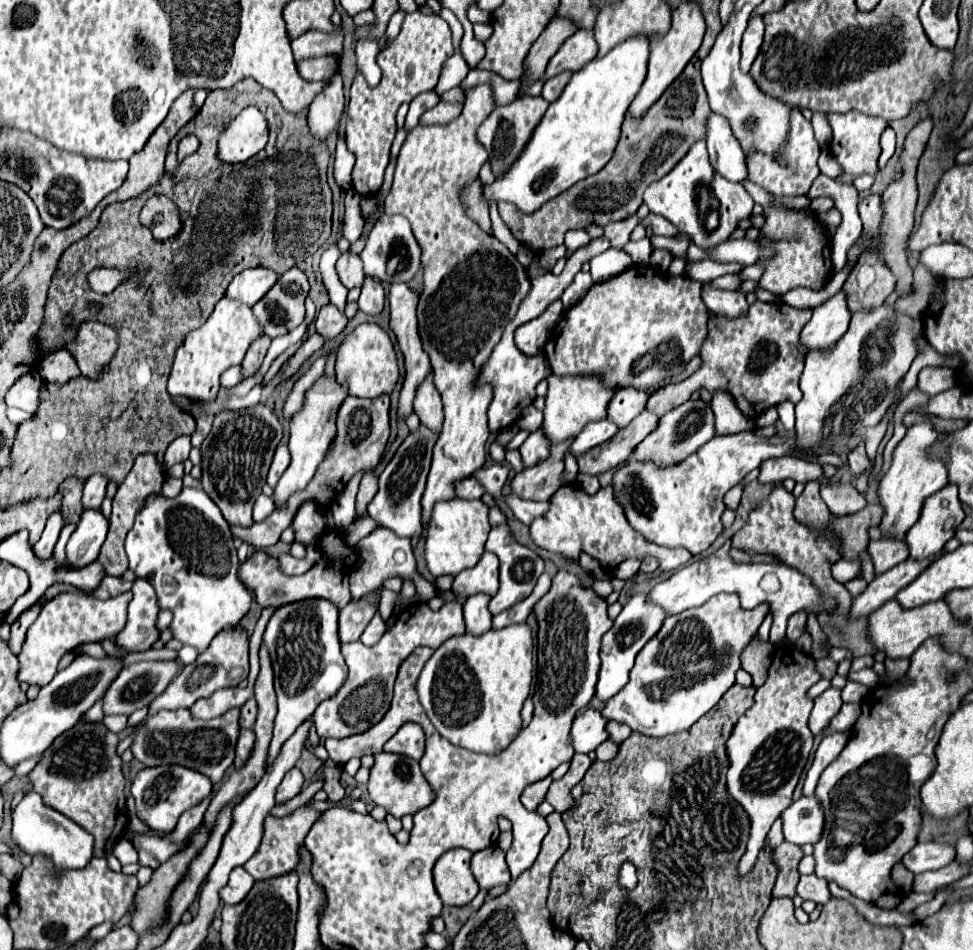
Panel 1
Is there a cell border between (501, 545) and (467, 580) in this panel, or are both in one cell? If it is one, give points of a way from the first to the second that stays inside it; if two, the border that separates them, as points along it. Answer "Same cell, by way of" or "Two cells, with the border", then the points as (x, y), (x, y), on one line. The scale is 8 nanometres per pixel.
Two cells, with the border (485, 551), (494, 552), (495, 554), (497, 554), (500, 560), (500, 588), (499, 591), (492, 597)

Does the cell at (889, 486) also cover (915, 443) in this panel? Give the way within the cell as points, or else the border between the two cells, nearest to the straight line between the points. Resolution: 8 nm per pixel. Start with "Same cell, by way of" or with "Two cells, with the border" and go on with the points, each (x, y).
Same cell, by way of (903, 475)

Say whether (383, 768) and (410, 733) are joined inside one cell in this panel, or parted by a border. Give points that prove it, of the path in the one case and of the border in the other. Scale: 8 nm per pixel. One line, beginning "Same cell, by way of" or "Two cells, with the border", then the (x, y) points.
Two cells, with the border (382, 751), (392, 752), (395, 754), (402, 754), (403, 756), (408, 756), (409, 758), (414, 758), (415, 760), (419, 761)

